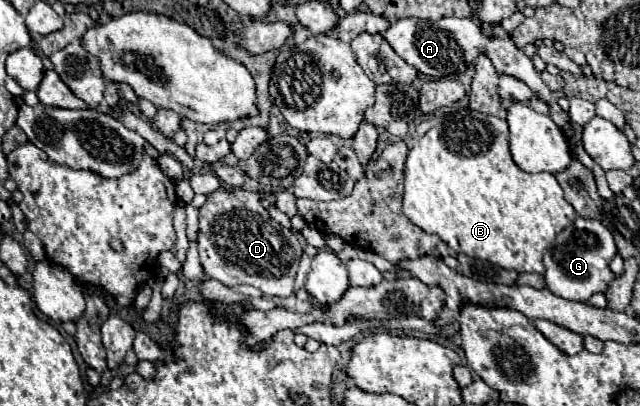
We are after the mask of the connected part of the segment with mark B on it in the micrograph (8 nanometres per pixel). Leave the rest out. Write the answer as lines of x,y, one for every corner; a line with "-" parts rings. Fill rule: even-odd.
469,108
447,114
437,128
431,128
411,148
405,164
403,214
421,230
437,234
455,252
489,260
507,270
537,274
545,274
543,254
557,232
577,218
577,212
563,198
563,190
553,174
527,174
513,162
507,122

